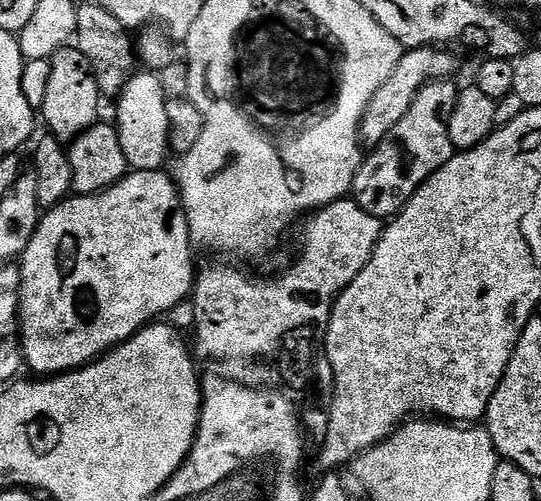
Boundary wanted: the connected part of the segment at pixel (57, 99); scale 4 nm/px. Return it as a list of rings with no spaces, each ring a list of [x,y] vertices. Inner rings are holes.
[[[76,48],[58,50],[51,58],[51,81],[47,84],[47,97],[43,99],[39,111],[40,117],[45,117],[45,130],[68,144],[98,121],[97,109],[101,102],[101,89],[97,87],[95,76],[81,51]]]

